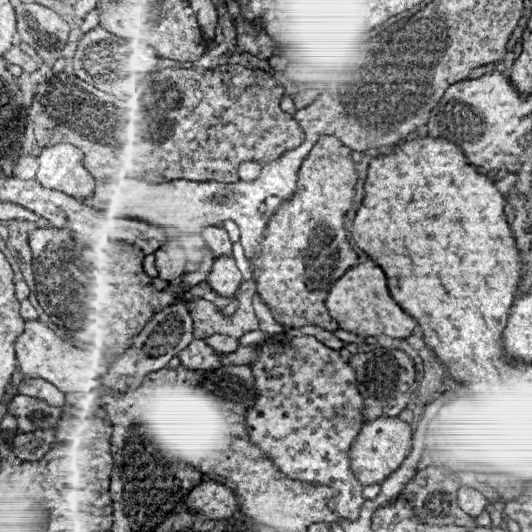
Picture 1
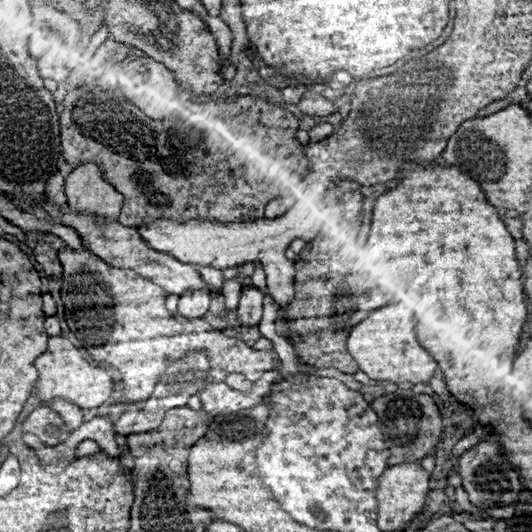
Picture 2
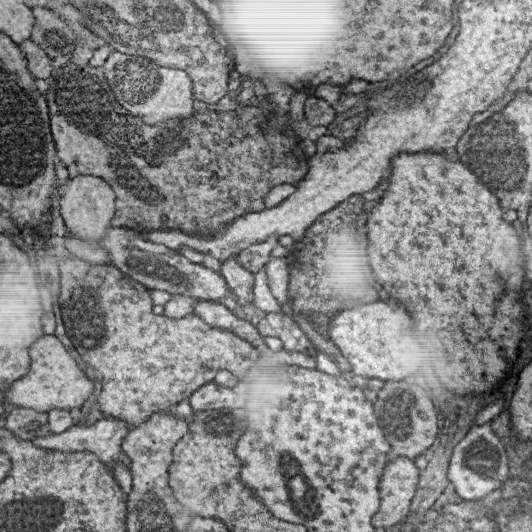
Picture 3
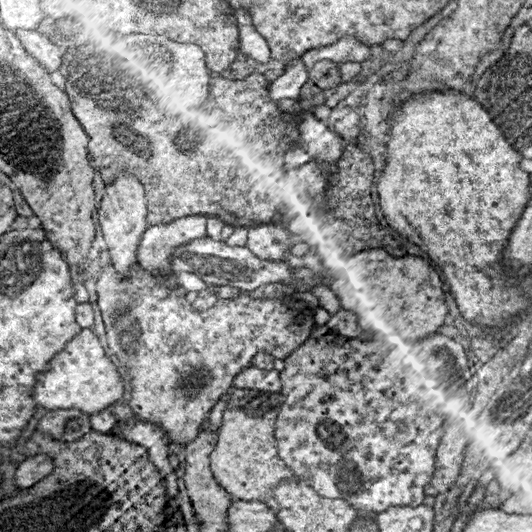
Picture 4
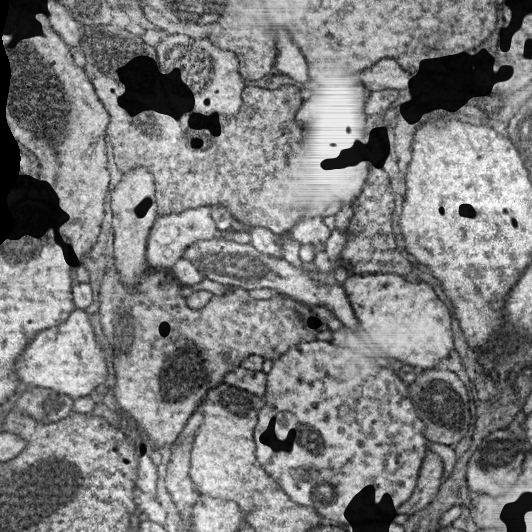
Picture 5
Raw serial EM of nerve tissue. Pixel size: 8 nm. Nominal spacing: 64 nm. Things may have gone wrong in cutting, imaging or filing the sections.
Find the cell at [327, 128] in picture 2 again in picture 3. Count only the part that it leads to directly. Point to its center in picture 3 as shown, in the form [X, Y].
[328, 143]

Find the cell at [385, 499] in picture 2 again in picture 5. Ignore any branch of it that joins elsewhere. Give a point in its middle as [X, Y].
[431, 474]

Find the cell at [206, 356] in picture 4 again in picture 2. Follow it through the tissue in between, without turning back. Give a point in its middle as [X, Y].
[122, 319]

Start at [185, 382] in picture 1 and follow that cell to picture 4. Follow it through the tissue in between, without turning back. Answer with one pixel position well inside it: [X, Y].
[210, 502]

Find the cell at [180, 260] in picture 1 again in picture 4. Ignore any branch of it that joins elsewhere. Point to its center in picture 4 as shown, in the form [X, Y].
[206, 298]

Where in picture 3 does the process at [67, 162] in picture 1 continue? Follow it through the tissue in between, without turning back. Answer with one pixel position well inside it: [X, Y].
[87, 204]

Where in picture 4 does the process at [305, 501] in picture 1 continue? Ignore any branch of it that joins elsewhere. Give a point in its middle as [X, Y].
[246, 463]

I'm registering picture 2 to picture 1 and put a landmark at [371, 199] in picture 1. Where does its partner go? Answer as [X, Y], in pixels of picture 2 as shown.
[382, 233]

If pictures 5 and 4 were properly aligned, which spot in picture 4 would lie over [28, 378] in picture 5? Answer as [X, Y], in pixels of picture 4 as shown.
[40, 404]

